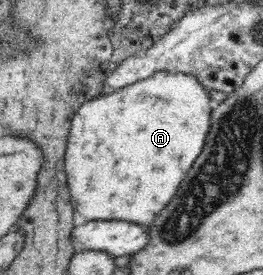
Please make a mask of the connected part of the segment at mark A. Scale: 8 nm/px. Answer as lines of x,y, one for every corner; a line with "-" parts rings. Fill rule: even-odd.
159,72
149,78
149,80
139,81
137,84
130,84
120,89
112,89
105,96
91,100
83,104
73,115
73,122
69,132
69,142
67,142
67,154
65,154
65,170
67,170
67,182
69,182
69,190
71,190
71,203
78,221
127,221
132,224
139,224
140,227
151,226
155,220
156,214
160,213
171,202
171,198
175,196
177,188
187,174
187,170
202,154
205,146
206,136
211,125
211,110
213,104
208,98
207,88
195,81
195,77
191,75
183,75
183,73
167,74
167,72

